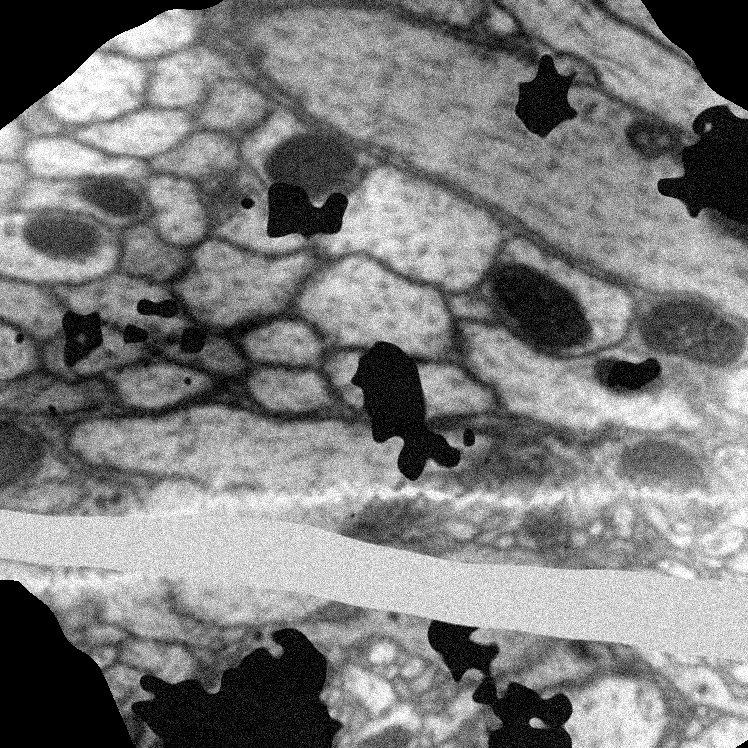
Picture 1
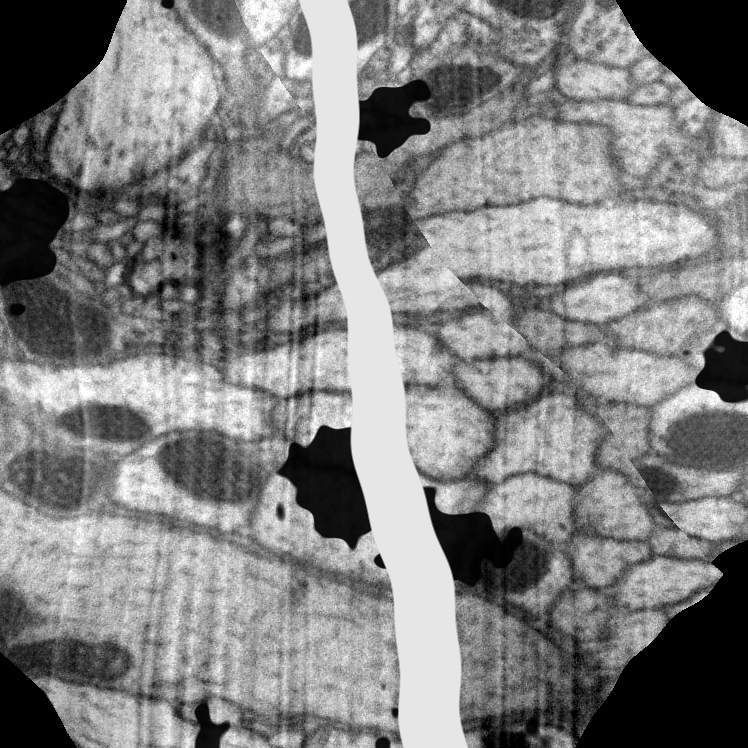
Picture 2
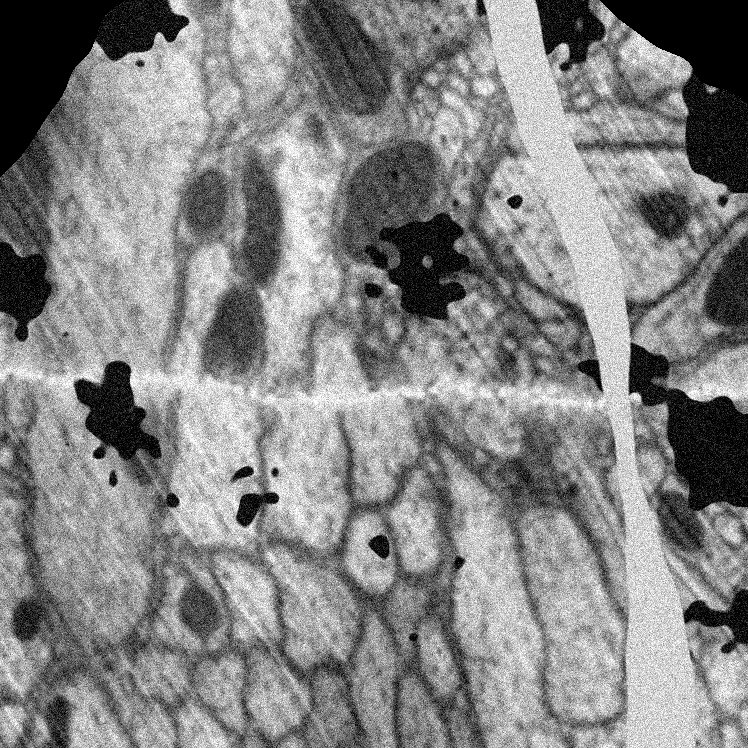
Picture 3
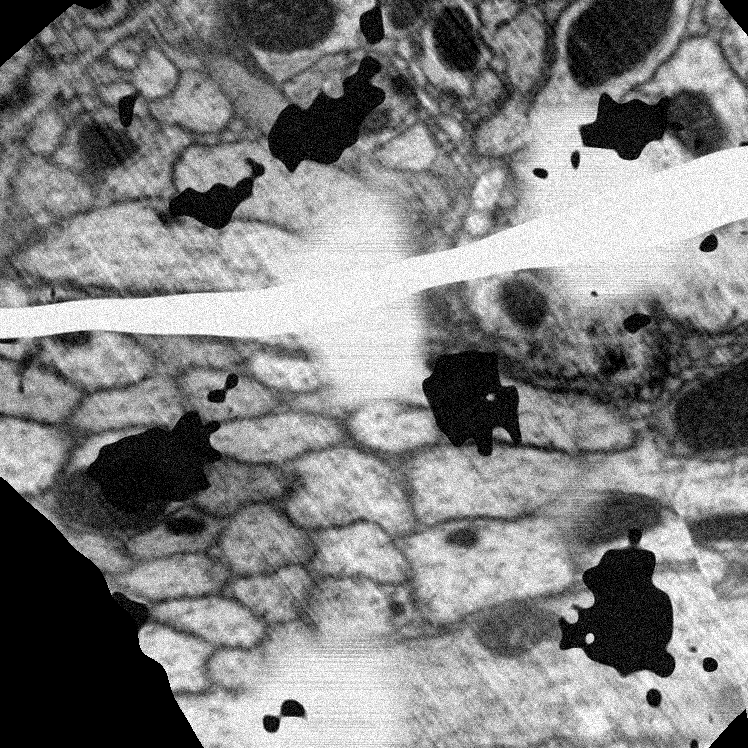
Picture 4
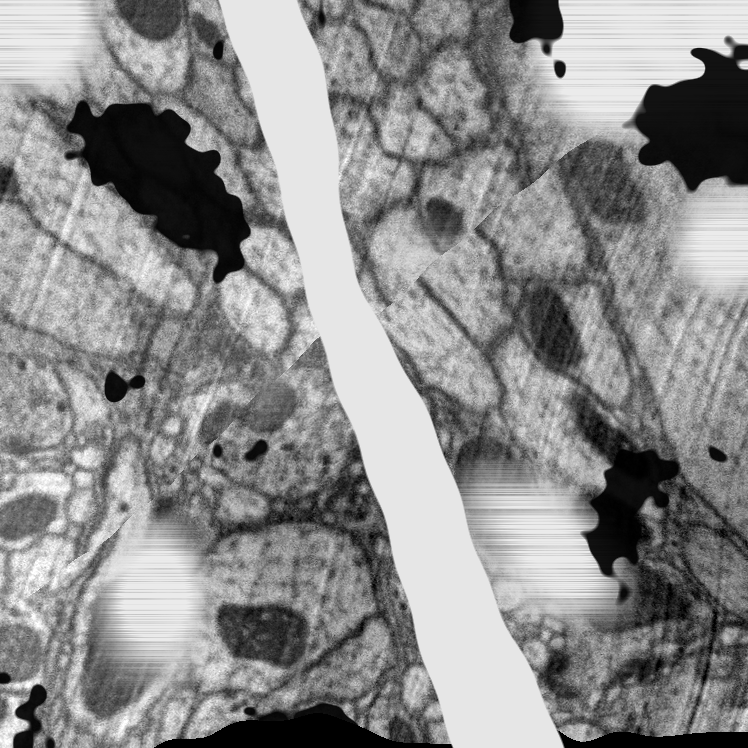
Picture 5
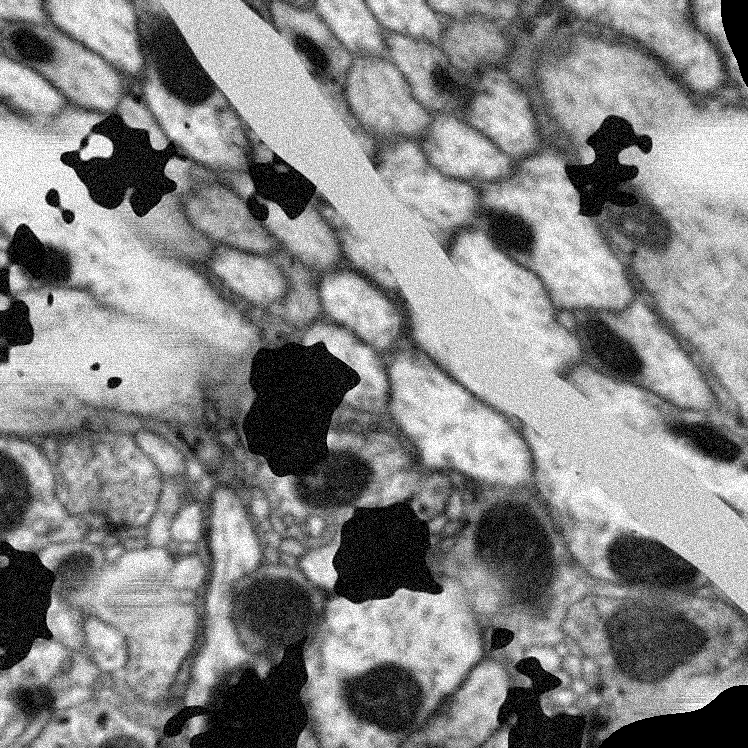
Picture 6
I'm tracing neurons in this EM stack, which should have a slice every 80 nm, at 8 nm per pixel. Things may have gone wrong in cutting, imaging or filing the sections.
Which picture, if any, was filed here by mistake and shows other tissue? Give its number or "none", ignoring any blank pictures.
none

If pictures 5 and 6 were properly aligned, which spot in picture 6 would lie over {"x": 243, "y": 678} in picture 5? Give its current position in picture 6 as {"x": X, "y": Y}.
{"x": 357, "y": 745}

